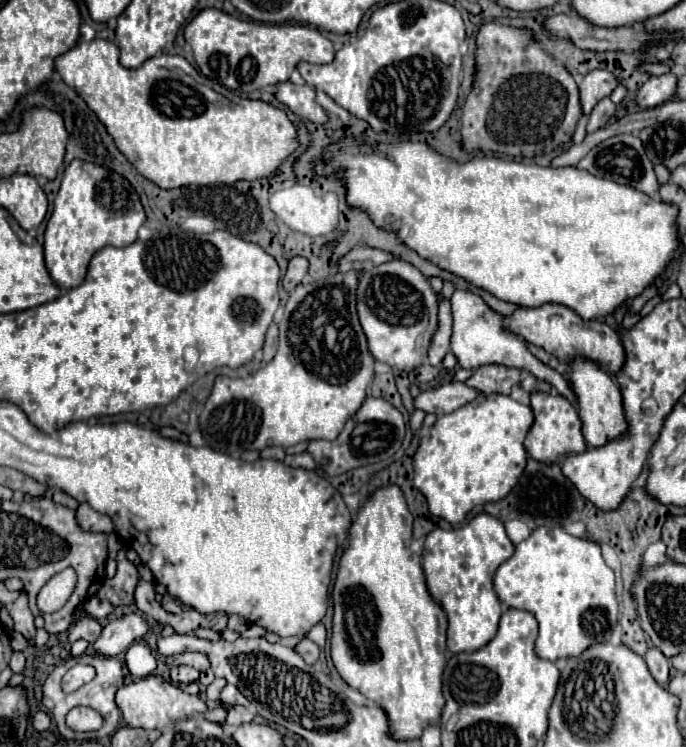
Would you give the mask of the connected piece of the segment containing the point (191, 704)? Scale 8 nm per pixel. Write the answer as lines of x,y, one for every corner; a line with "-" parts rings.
148,675
148,677
134,679
132,683
122,685
116,691
116,705
130,727
144,727
144,729
162,729
170,725
170,721
174,719
184,719
184,717
190,717
192,713
206,711
206,703
200,697
188,695
178,685
164,681
160,675

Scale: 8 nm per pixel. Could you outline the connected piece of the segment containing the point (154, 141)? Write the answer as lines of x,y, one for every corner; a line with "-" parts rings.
106,39
80,41
74,49
56,59
56,71
98,115
108,133
114,137
116,147
138,169
138,173
160,185
160,189
270,179
300,145
298,127
282,109
266,101
242,97
234,97
230,101
214,89
198,83
182,69
160,67
156,59
148,59
136,69
126,69
120,65
118,45

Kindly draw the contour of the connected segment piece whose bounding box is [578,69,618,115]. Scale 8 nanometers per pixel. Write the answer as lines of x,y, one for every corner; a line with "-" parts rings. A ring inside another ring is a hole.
594,69
590,71
582,83
578,85
580,89
580,103
582,103
582,113
584,115
590,115
590,111
594,109
594,105
602,99
602,97
608,97
614,87
618,85
616,77
604,69

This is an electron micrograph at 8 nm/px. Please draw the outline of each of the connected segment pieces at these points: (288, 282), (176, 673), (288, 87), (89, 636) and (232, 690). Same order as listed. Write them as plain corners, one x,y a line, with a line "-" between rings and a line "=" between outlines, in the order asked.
300,255
292,257
288,261
288,271
286,271
284,279
282,279
284,289
286,291
292,291
302,281
302,277
306,275
306,271
308,271
308,259
306,257
300,257
=
178,665
178,667
170,669
172,683
194,683
194,681
198,681
198,677
200,677
200,673
188,665
=
284,81
278,85
276,97
298,117
308,119
312,123
328,123
328,113
316,103
316,91
310,85
300,87
290,81
=
84,615
82,619
76,619
74,625
68,627
68,641
74,643
78,639
86,639
86,641
92,643
92,641
98,639
100,633
102,633
102,625
96,619
=
230,683
222,689
222,693
220,693
220,703
226,705
226,707
230,707
230,705
244,705
244,707
250,707
250,701
238,691
236,685
230,685

